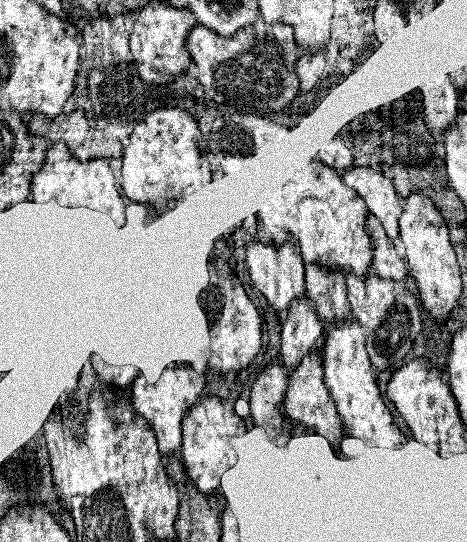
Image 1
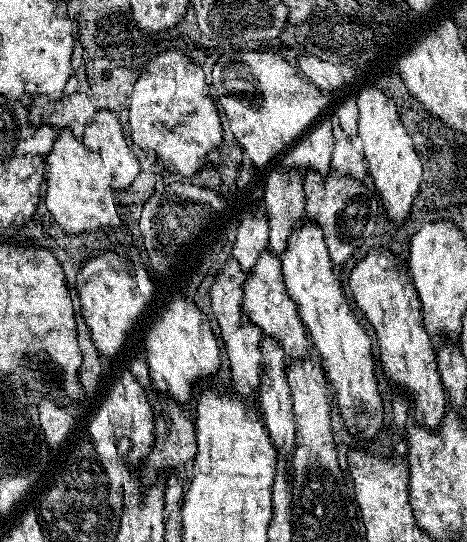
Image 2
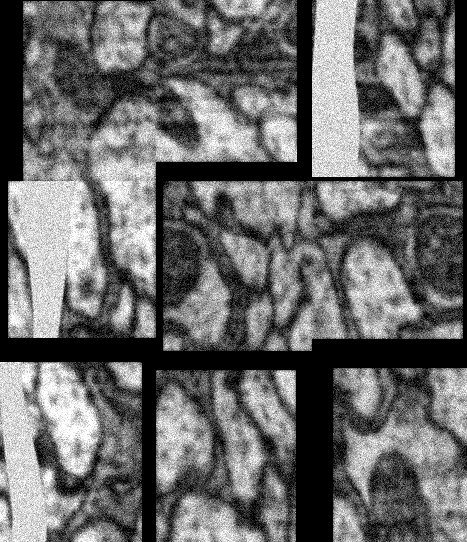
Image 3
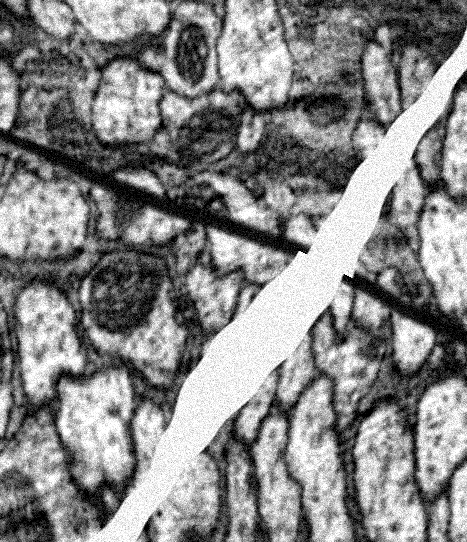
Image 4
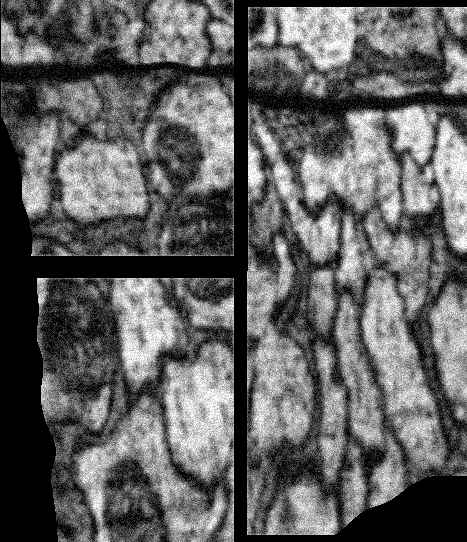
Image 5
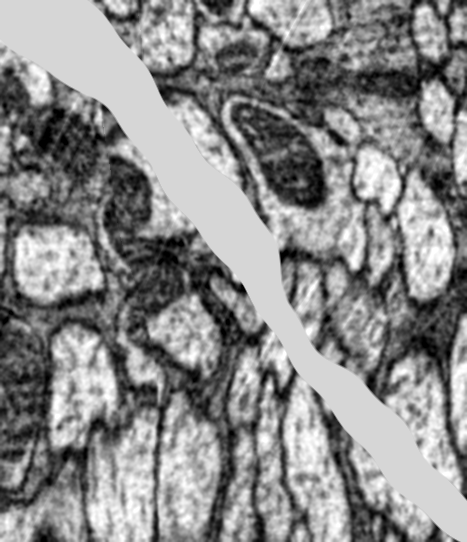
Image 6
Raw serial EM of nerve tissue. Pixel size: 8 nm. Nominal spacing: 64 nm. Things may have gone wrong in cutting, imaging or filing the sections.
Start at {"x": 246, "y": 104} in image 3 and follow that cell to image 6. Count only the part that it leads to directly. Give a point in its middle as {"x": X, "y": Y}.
{"x": 338, "y": 120}

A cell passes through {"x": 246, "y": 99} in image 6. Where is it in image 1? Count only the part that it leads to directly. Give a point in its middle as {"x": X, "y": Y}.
{"x": 294, "y": 194}

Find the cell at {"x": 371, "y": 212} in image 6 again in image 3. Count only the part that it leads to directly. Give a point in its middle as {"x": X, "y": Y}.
{"x": 310, "y": 227}

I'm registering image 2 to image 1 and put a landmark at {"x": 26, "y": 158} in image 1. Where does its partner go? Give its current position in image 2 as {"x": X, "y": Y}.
{"x": 34, "y": 137}

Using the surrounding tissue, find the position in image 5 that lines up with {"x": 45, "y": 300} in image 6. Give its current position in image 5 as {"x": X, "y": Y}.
{"x": 94, "y": 234}

